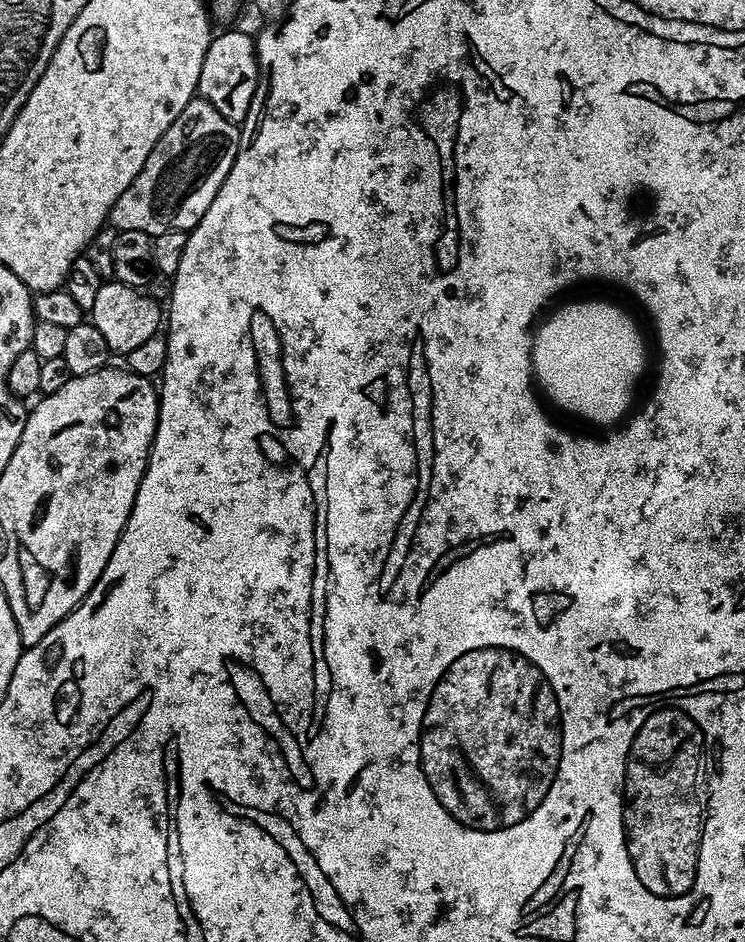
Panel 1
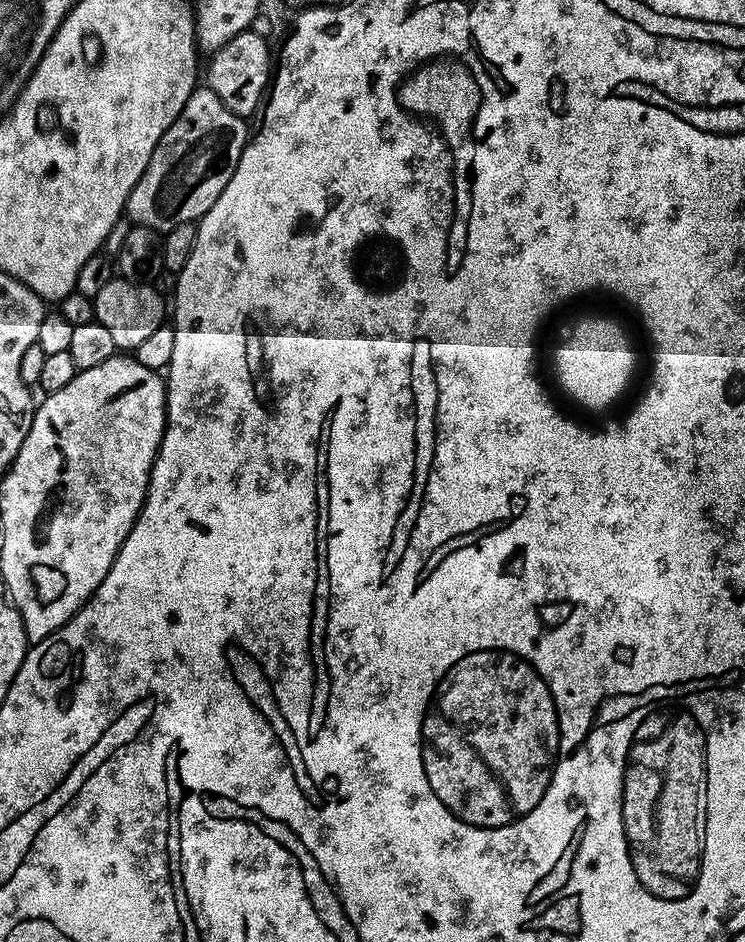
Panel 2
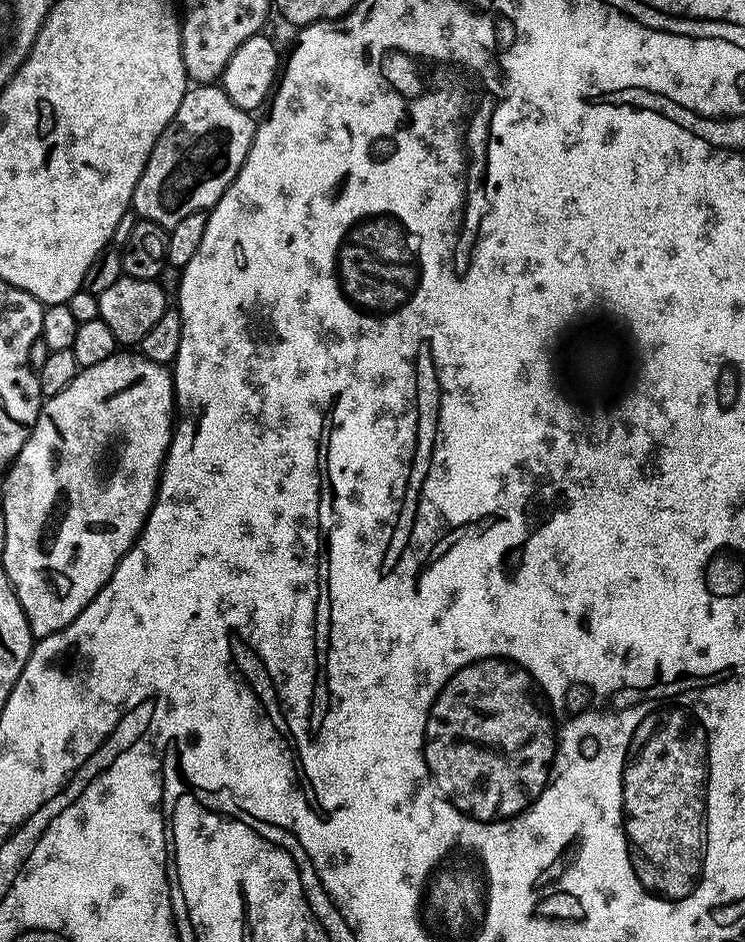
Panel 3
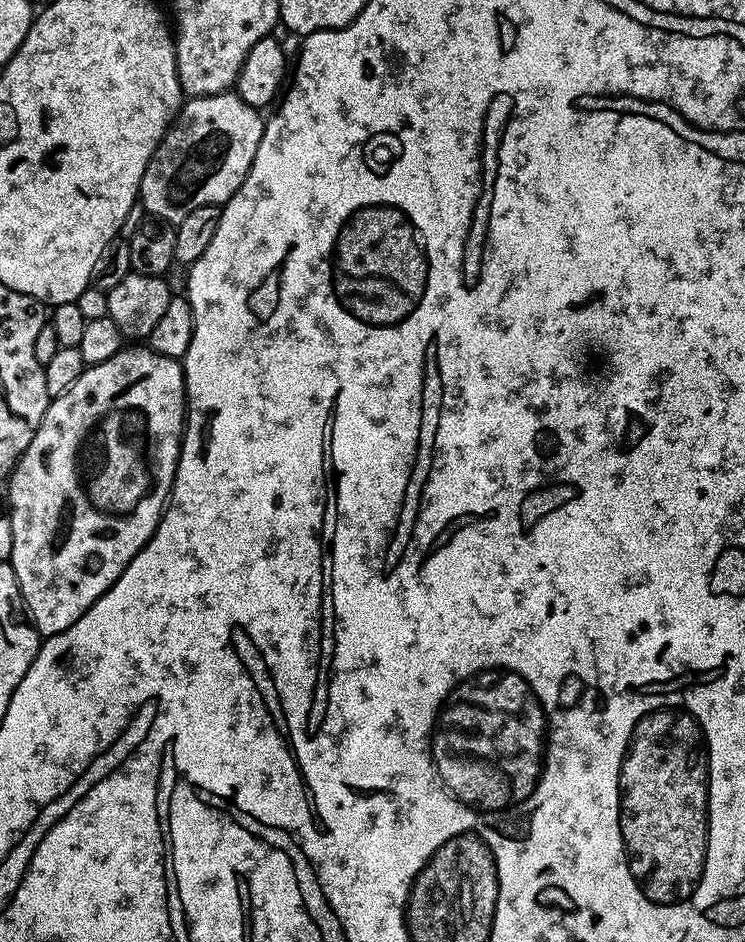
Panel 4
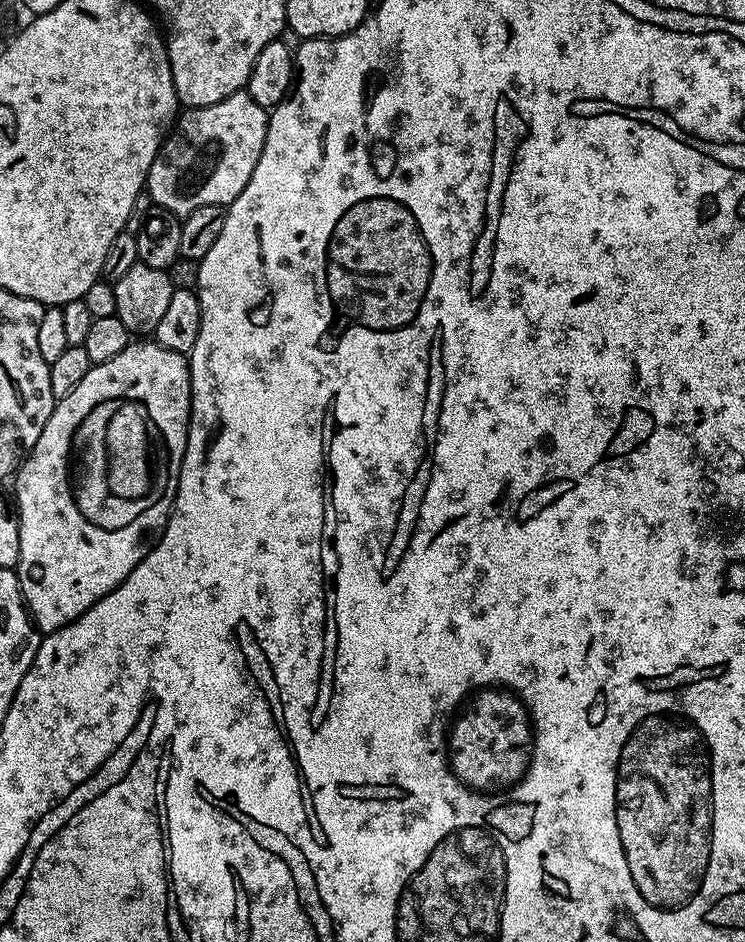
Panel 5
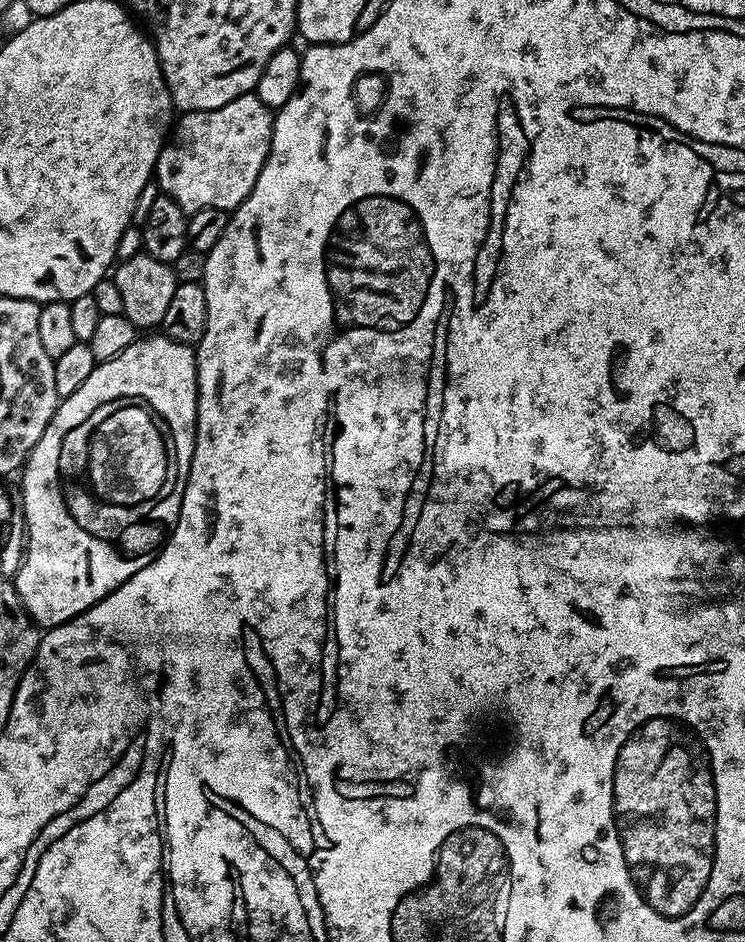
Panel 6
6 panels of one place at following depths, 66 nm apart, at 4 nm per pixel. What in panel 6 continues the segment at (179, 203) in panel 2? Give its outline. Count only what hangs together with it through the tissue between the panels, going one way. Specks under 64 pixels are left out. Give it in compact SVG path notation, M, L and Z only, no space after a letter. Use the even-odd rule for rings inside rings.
M259 94L242 98L222 110L183 113L169 132L164 153L160 156L158 176L163 187L178 194L189 210L213 208L229 214L239 212L240 207L254 194L258 182L262 182L262 174L266 174L266 166L270 166L272 161L277 115L278 110Z

